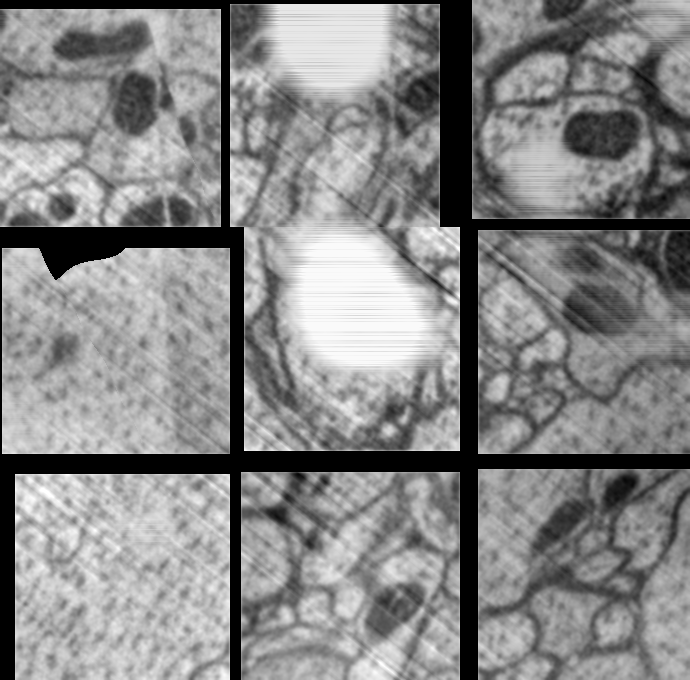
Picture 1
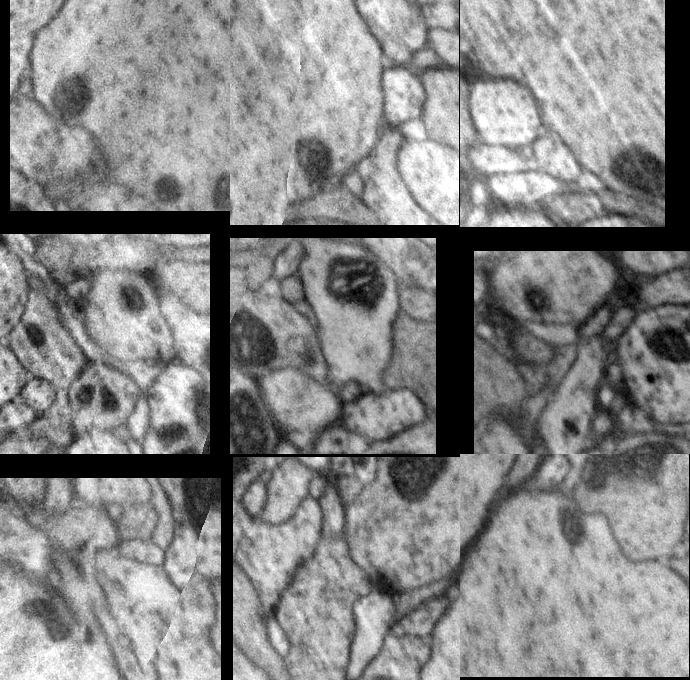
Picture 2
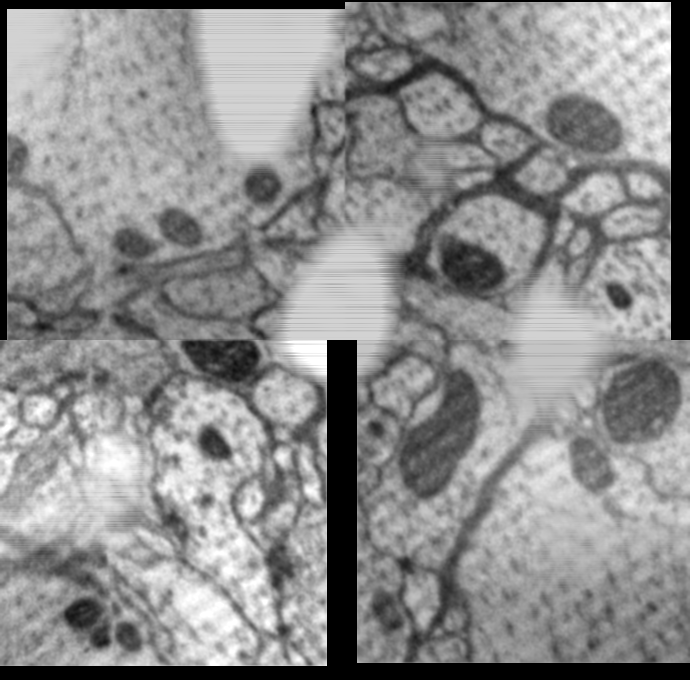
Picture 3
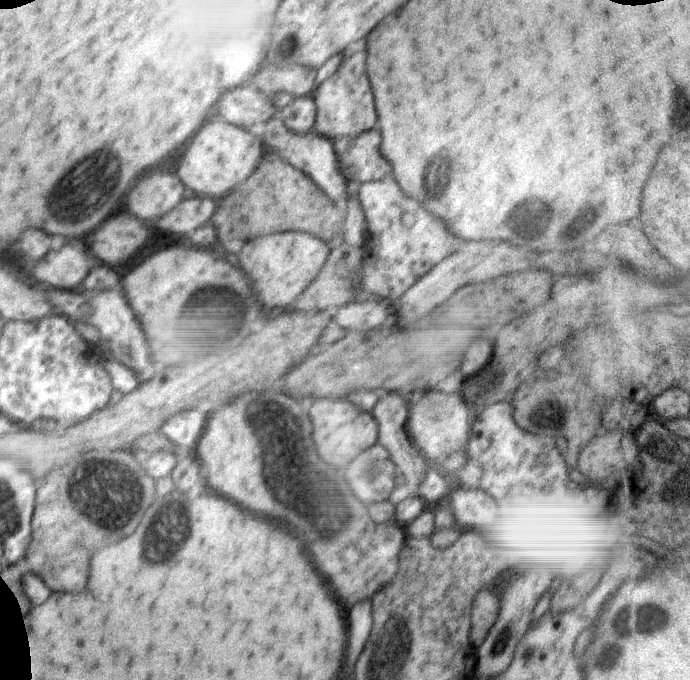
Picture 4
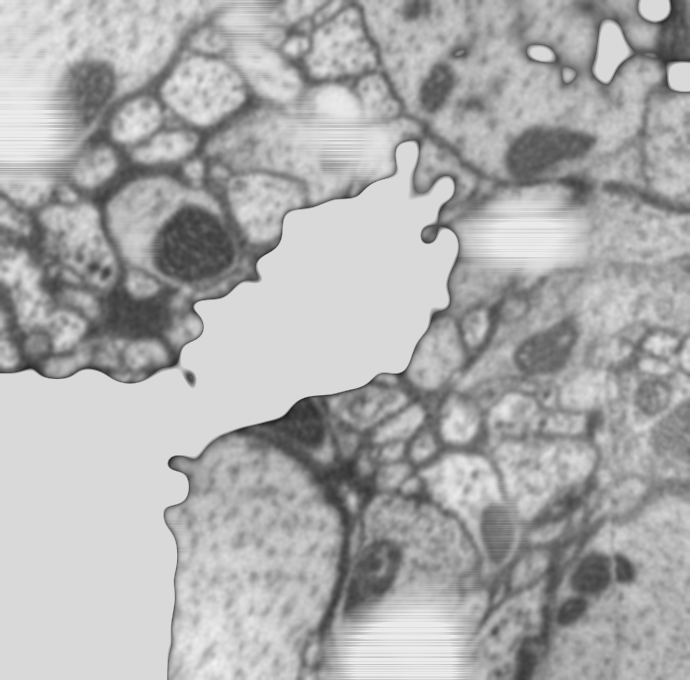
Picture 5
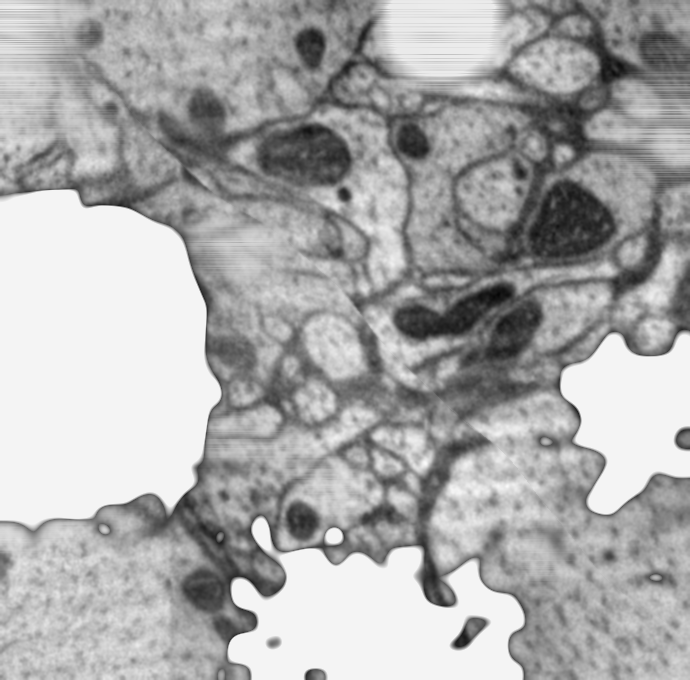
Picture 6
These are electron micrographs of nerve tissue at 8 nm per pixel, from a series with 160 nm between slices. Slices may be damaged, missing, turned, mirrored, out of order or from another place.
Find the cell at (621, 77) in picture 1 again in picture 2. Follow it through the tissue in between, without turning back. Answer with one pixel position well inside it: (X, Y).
(682, 287)

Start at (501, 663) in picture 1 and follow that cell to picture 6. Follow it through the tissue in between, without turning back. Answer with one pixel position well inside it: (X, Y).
(561, 66)

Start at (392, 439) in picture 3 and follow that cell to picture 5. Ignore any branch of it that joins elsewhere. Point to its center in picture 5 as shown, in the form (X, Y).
(358, 407)

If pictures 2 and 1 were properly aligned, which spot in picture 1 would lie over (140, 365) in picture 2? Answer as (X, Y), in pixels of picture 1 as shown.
(123, 176)

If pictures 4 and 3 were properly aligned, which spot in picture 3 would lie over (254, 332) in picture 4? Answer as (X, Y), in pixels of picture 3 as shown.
(440, 279)

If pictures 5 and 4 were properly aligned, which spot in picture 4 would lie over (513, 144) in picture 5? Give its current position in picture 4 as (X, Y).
(521, 199)

